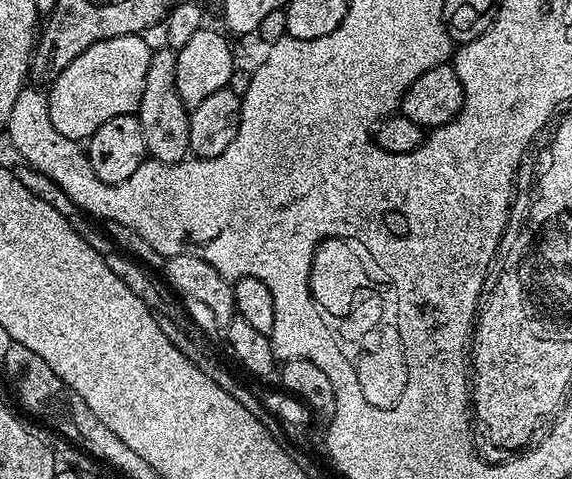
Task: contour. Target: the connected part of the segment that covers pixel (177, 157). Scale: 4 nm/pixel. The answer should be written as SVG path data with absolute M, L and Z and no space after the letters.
M169 48L154 50L150 56L150 67L144 80L144 96L140 96L140 108L136 117L140 120L140 129L144 131L147 155L153 161L177 164L187 161L191 153L189 146L189 128L191 111L180 100L176 88L175 51Z

